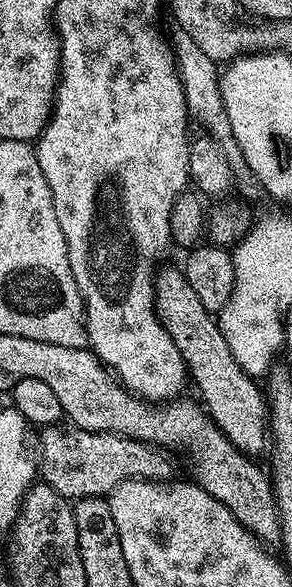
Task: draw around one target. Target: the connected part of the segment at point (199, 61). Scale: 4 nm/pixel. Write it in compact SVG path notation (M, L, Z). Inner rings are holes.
M175 28L173 32L173 35L170 35L170 42L176 59L176 68L180 74L180 80L183 81L183 93L186 97L189 114L194 116L195 120L197 117L199 123L207 130L205 132L215 139L223 149L228 167L232 171L233 182L236 184L237 190L240 189L245 196L242 197L247 202L256 203L262 199L262 188L246 163L245 155L233 136L233 127L226 116L225 103L222 101L219 66L199 48L186 31Z

